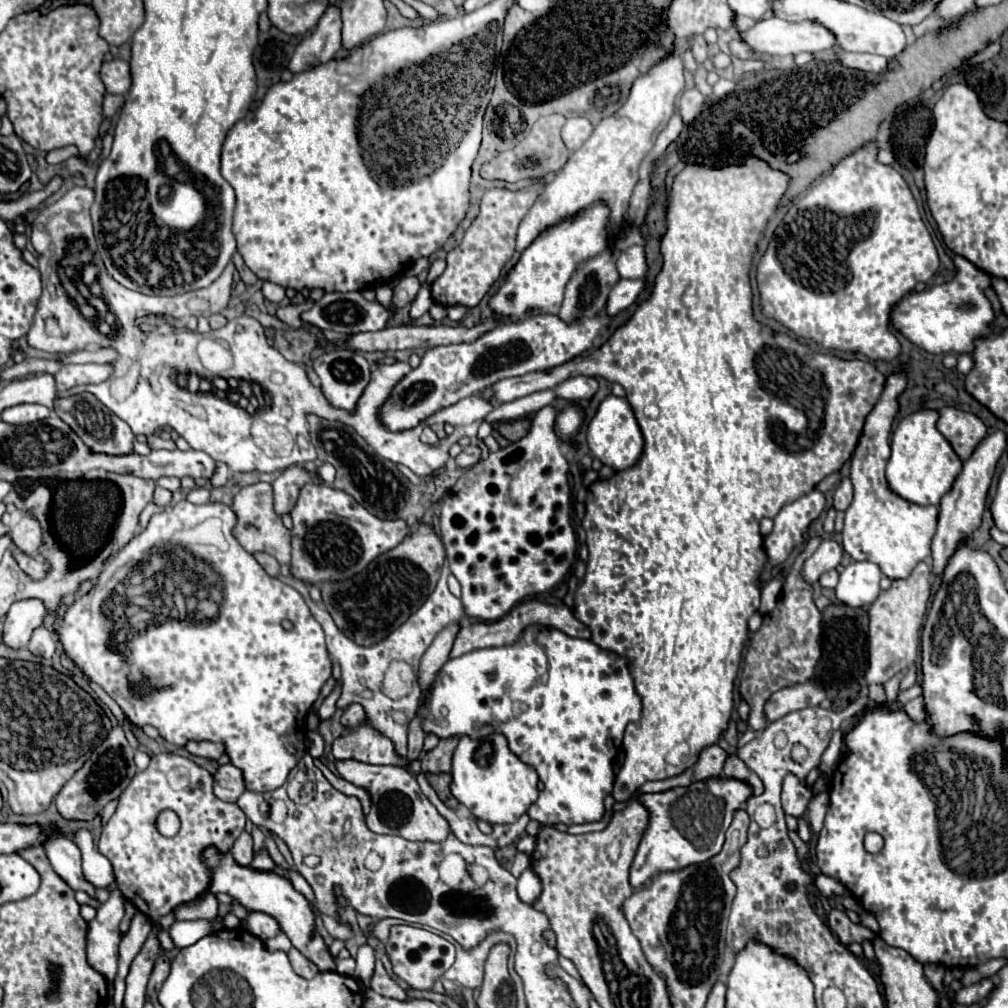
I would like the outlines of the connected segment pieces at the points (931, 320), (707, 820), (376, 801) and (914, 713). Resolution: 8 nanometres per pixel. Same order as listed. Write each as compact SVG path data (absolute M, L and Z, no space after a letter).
M961 256L953 258L957 274L951 282L933 286L921 294L907 294L891 310L891 324L915 346L931 354L969 354L973 342L979 336L991 332L991 322L995 318L989 300L985 298L985 288L989 286L989 276L975 268Z
M707 778L689 786L677 786L665 792L641 794L639 802L649 810L649 826L639 844L631 866L631 884L645 886L661 872L683 870L691 864L703 864L717 856L725 844L725 832L737 810L753 796L753 788L737 778Z
M355 758L349 760L333 760L341 778L355 786L363 786L369 790L373 804L367 816L367 826L375 834L397 834L407 840L431 840L441 842L449 834L449 824L445 818L435 810L435 806L421 794L415 776L401 768L401 766L377 766L367 762L357 762Z
M915 698L915 700L909 700L907 704L903 704L903 712L907 712L907 716L913 722L921 722L925 718L925 712L921 708L921 698Z

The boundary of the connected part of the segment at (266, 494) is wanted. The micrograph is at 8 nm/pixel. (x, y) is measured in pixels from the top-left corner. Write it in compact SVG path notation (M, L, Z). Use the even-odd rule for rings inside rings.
M259 482L253 486L247 486L241 490L237 502L237 528L235 536L239 544L249 552L267 552L279 560L279 564L289 564L291 562L291 532L283 526L281 518L273 510L273 490L267 482ZM247 492L247 496L243 496Z

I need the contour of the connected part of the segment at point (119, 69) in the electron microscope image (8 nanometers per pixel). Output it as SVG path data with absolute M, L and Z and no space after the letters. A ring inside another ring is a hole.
M115 58L111 62L103 62L101 66L101 80L109 94L125 94L131 86L129 62Z

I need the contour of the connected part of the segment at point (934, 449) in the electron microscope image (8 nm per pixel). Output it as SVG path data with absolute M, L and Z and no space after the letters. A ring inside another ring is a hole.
M917 410L899 422L891 438L891 458L887 464L889 486L901 498L921 506L937 506L941 496L949 492L957 474L961 472L961 460L945 436L937 430L937 420L937 410Z

